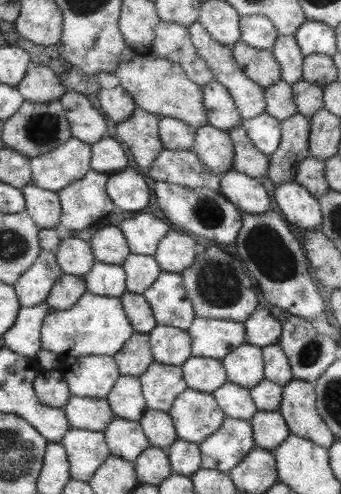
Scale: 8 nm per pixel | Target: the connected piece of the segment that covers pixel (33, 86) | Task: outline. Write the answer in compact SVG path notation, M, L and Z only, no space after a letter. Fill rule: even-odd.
M35 65L35 67L31 67L28 75L25 75L25 79L23 79L23 82L19 84L17 88L27 101L35 103L56 102L64 97L65 92L69 91L63 74L57 74L55 73L55 69L45 67L45 65Z

